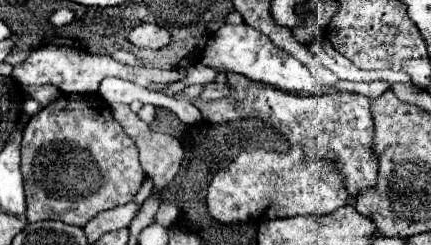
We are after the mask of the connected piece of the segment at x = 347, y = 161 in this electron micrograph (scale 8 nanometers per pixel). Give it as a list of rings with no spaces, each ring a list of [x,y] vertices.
[[[227,73],[227,83],[235,89],[227,99],[203,101],[199,97],[189,99],[203,113],[205,121],[237,119],[243,115],[267,115],[267,123],[275,127],[291,145],[307,145],[311,159],[337,159],[339,171],[345,177],[345,187],[355,197],[359,191],[375,185],[377,163],[371,155],[371,97],[359,93],[331,93],[319,97],[293,97],[283,91],[265,89],[251,83],[239,73]]]

